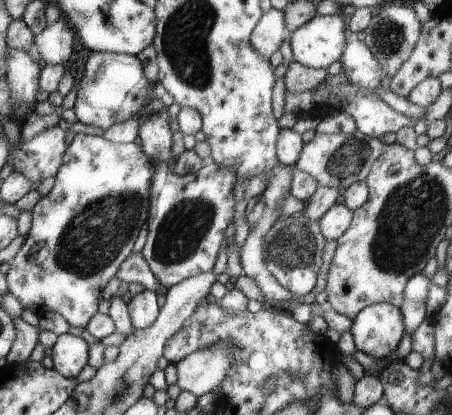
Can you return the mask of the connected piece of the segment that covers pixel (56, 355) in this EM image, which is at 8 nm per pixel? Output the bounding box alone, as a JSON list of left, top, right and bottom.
[51,333,89,378]

